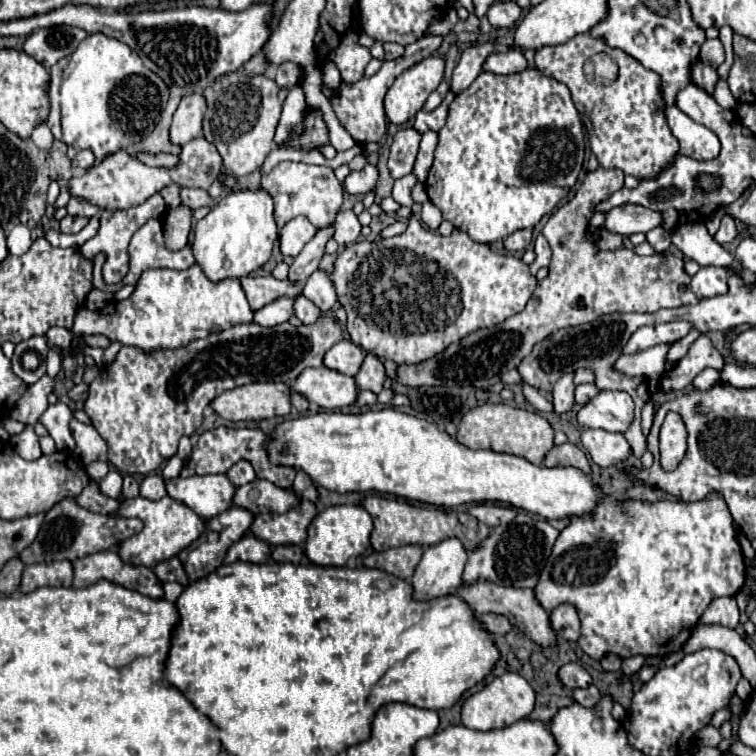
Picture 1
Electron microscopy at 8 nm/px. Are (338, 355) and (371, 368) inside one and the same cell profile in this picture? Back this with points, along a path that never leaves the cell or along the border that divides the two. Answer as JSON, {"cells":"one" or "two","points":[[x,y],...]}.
{"cells":"two","points":[[354,378],[358,374],[360,367],[362,367],[362,363],[364,363],[364,359],[366,358],[367,352]]}

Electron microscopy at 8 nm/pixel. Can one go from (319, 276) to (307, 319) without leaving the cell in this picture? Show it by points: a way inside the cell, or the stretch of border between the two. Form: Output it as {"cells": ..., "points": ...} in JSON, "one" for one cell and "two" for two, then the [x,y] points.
{"cells":"two","points":[[302,294],[304,295],[304,297],[306,297],[306,299],[309,299],[312,303],[314,303],[314,305],[320,310],[321,315]]}

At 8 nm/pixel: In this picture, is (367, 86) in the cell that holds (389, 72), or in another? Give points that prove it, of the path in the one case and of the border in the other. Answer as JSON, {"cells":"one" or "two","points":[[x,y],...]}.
{"cells":"one","points":[[378,83]]}

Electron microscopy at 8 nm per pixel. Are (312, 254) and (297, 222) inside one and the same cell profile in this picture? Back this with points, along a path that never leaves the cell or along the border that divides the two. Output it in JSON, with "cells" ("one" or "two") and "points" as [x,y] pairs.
{"cells":"two","points":[[291,260],[296,258],[302,252],[304,245],[314,238],[318,228]]}

